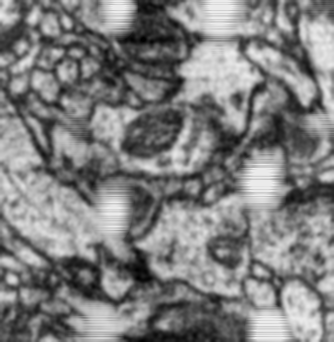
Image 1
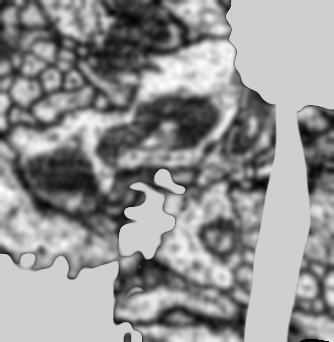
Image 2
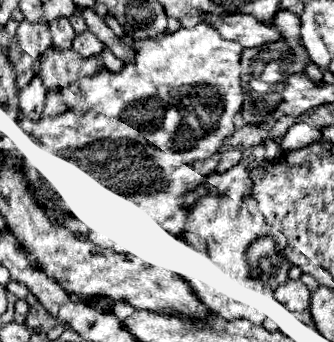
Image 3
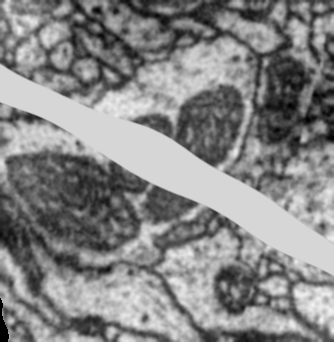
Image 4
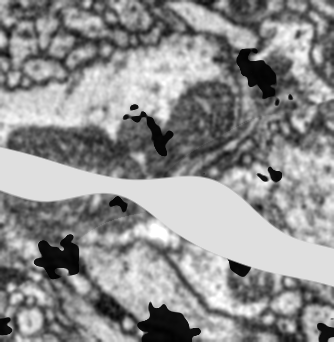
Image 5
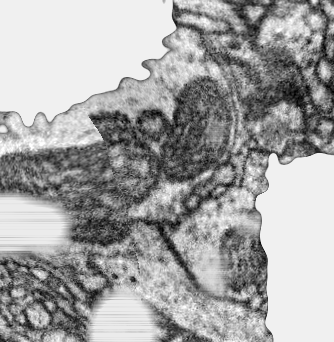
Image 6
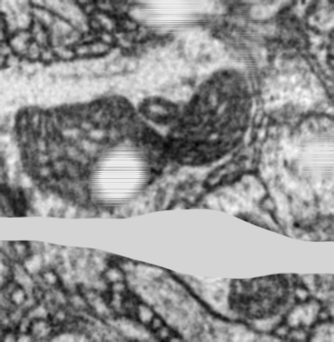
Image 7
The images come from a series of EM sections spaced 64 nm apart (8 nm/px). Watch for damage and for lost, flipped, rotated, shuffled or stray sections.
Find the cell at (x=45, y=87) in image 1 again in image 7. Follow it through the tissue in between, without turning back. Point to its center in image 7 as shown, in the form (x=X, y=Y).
(x=13, y=3)

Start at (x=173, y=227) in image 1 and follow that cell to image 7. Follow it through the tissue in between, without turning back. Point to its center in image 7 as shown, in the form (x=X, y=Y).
(x=238, y=283)

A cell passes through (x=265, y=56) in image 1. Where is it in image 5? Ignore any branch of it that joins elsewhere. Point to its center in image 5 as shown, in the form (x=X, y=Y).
(x=198, y=18)

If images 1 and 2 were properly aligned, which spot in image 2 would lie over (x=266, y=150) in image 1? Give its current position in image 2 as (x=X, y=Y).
(x=248, y=139)

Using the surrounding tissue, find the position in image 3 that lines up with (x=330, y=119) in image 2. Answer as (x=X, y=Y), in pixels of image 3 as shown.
(x=329, y=94)

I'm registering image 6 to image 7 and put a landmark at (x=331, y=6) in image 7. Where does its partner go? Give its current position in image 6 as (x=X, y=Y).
(x=325, y=13)

